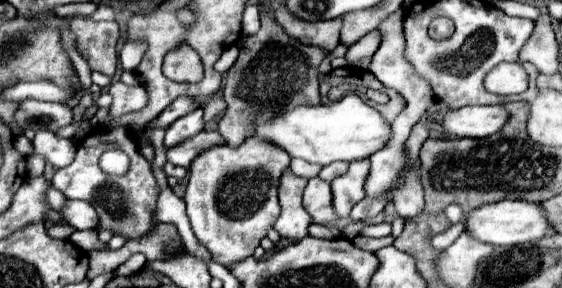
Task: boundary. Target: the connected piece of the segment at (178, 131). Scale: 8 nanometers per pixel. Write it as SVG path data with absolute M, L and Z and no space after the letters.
M199 107L198 110L186 114L184 118L178 118L172 126L168 126L166 130L166 138L164 138L164 148L174 148L176 144L180 144L180 140L188 140L188 136L194 136L196 132L204 130L204 110Z

